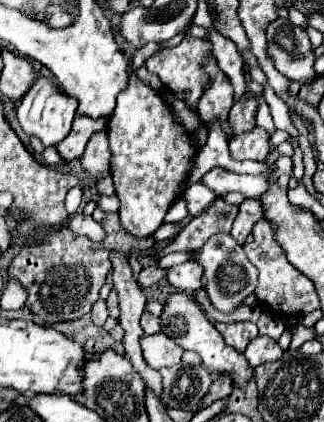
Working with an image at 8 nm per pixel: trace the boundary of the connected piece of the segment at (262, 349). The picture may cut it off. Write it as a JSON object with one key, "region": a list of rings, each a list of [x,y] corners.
{"region":[[[258,336],[258,338],[254,338],[248,344],[246,352],[244,352],[244,356],[246,356],[246,360],[248,360],[248,364],[252,368],[256,368],[260,364],[266,364],[266,362],[274,362],[274,360],[282,358],[282,354],[284,354],[284,350],[270,336]]]}

